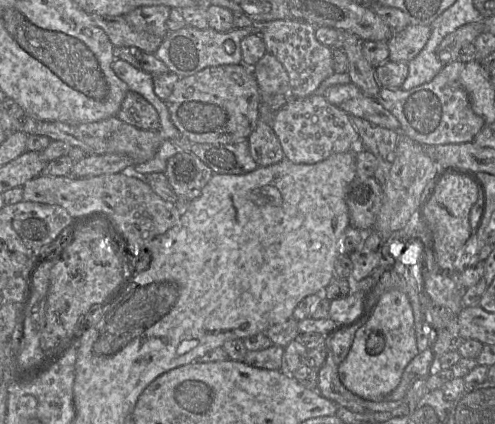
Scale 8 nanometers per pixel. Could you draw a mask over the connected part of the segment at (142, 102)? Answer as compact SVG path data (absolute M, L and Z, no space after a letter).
M129 90L121 104L117 117L125 123L143 130L160 129L156 109L140 94Z

